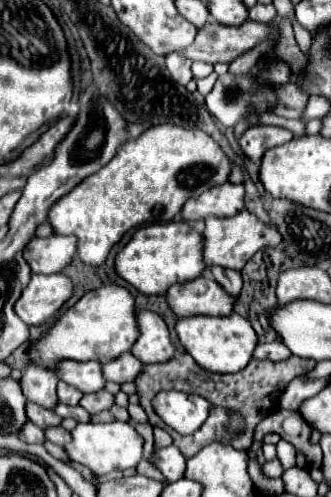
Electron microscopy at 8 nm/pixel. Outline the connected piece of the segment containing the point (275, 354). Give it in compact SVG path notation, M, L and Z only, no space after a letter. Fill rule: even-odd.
M276 340L276 342L268 342L268 344L258 344L256 350L254 350L254 358L266 358L266 360L272 360L272 362L278 362L278 360L286 360L290 356L290 350L282 344L282 340Z

